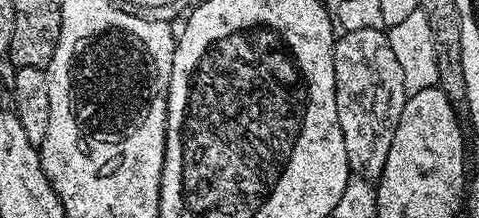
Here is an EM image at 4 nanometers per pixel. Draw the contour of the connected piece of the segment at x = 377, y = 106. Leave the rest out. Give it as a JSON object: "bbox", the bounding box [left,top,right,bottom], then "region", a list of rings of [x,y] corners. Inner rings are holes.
{"bbox":[332,29,406,183],"region":[[[381,29],[342,33],[334,42],[332,67],[336,75],[334,86],[340,131],[344,135],[344,151],[348,151],[350,172],[371,183],[377,182],[406,106],[404,71],[400,71],[389,36]]]}

